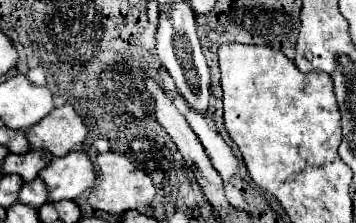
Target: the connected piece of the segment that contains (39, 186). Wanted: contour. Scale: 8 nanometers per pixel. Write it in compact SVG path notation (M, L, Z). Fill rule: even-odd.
M34 179L32 183L24 183L20 189L20 201L32 207L42 207L42 203L48 203L48 187L42 179Z

